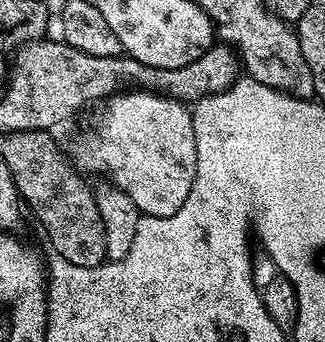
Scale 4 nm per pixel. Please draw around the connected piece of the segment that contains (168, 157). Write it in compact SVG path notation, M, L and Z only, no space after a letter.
M150 90L120 92L123 92L120 96L112 95L102 105L103 113L100 114L95 129L80 146L83 164L91 172L104 172L111 179L108 181L113 182L114 187L127 194L139 207L140 213L149 216L173 214L188 197L195 173L197 146L193 138L192 109L184 101L174 100L172 96L160 96L159 93Z

